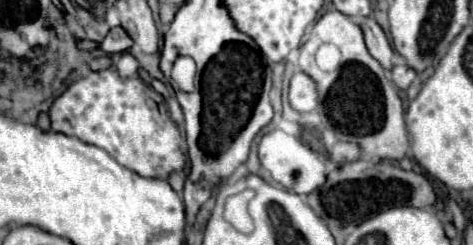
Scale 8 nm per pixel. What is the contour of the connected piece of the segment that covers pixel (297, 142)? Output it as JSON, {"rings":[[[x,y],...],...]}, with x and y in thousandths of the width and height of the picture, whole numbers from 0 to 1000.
{"rings":[[[598,535],[564,543],[548,584],[548,657],[573,706],[573,731],[603,771],[615,771],[632,796],[653,796],[687,739],[687,665],[658,616],[632,559],[615,559]]]}

